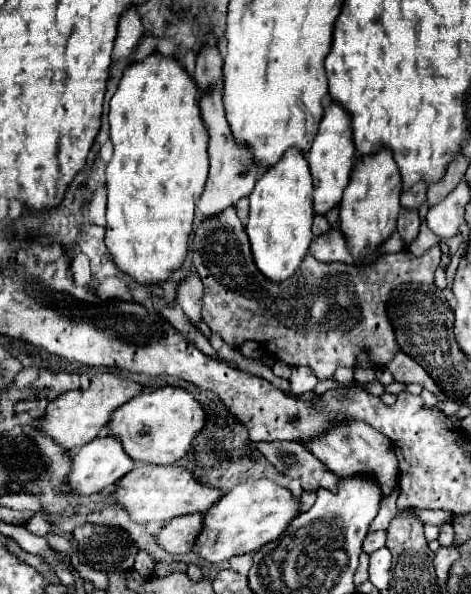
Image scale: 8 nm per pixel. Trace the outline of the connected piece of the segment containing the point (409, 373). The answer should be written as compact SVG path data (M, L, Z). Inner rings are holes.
M399 352L389 364L387 364L387 368L389 368L389 372L393 374L393 378L397 380L397 382L415 382L415 384L421 384L423 388L427 388L429 392L433 392L433 394L441 394L441 390L435 386L435 382L429 378L429 374L413 360L413 358L409 358L407 354L403 354L403 352Z

